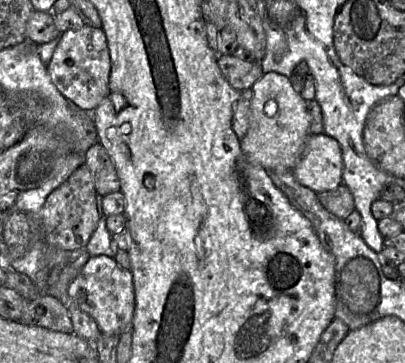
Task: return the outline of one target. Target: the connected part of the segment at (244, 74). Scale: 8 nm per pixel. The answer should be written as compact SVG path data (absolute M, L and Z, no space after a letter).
M234 54L218 56L218 65L230 86L239 91L251 88L263 74L260 61L244 61Z

